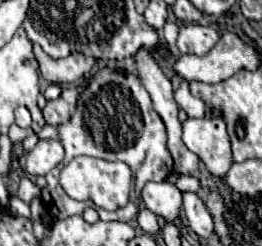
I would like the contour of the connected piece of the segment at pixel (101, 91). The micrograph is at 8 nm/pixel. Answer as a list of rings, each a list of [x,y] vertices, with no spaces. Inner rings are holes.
[[[103,67],[99,69],[87,89],[79,95],[77,111],[69,119],[67,125],[59,125],[59,141],[65,147],[65,159],[59,167],[67,165],[75,155],[93,155],[107,161],[123,161],[133,171],[133,197],[123,211],[115,211],[113,215],[107,213],[107,219],[117,221],[131,221],[141,205],[141,189],[149,181],[163,181],[171,169],[173,159],[167,151],[167,133],[159,113],[153,109],[151,97],[143,83],[139,83],[133,75],[121,75],[115,69]],[[127,125],[127,129],[123,127]],[[145,125],[145,133],[143,133]]]

